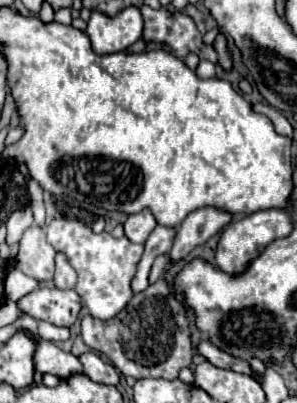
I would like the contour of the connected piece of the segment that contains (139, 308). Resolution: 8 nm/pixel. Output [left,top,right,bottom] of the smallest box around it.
[81,278,193,378]

